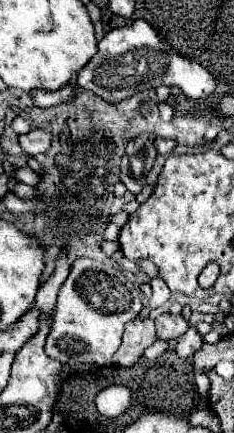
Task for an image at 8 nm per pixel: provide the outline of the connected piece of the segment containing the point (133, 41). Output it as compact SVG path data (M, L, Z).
M142 19L134 21L132 25L112 29L100 41L98 53L84 65L84 69L78 71L76 81L82 89L88 89L112 103L122 101L134 93L148 91L150 87L156 89L160 85L178 87L190 99L206 99L216 87L214 77L200 63L170 51L170 47L160 41L156 31Z

